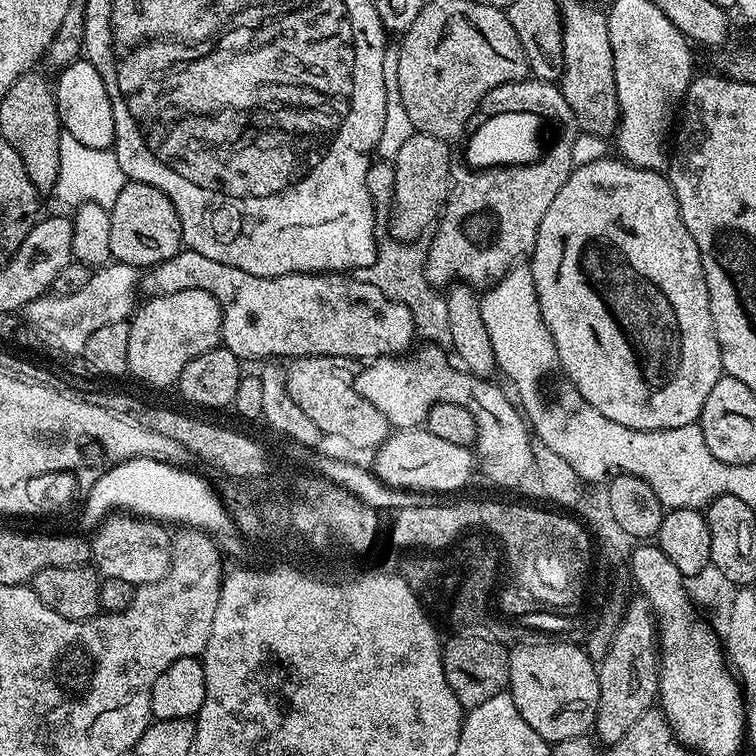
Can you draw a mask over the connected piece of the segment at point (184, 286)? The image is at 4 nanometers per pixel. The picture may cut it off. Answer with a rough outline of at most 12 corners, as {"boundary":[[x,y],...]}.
{"boundary":[[182,250],[149,297],[206,290],[242,362],[413,347],[411,310],[352,274],[246,274]]}

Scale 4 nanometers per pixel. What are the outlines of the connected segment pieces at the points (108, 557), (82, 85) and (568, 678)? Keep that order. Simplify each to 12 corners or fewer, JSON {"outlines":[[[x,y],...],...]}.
{"outlines":[[[113,514],[90,540],[101,577],[137,586],[172,565],[163,523]],[[87,58],[59,69],[61,129],[111,149],[114,110]],[[576,644],[508,653],[507,691],[549,745],[595,725],[599,677]]]}

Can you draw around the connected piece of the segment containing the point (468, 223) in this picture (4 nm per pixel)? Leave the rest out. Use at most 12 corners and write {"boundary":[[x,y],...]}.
{"boundary":[[559,83],[498,86],[518,111],[560,112],[531,164],[456,162],[427,245],[439,290],[484,290],[531,253],[573,170]]}

